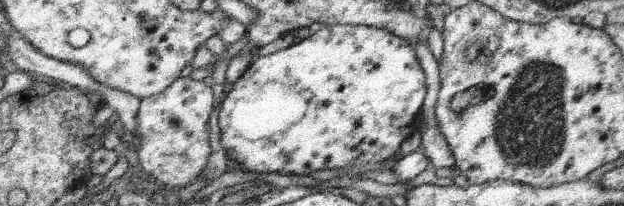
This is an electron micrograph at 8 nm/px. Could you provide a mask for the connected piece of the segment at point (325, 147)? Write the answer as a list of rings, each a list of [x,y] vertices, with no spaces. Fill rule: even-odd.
[[[330,25],[326,28],[316,27],[302,34],[289,47],[277,52],[257,57],[248,65],[244,74],[232,85],[218,110],[220,142],[226,150],[227,158],[236,160],[237,168],[248,172],[285,172],[287,175],[308,175],[318,170],[342,170],[348,164],[360,162],[384,162],[400,150],[400,144],[420,130],[418,118],[427,95],[427,80],[424,69],[418,60],[415,48],[410,41],[400,38],[387,30],[366,25]]]

